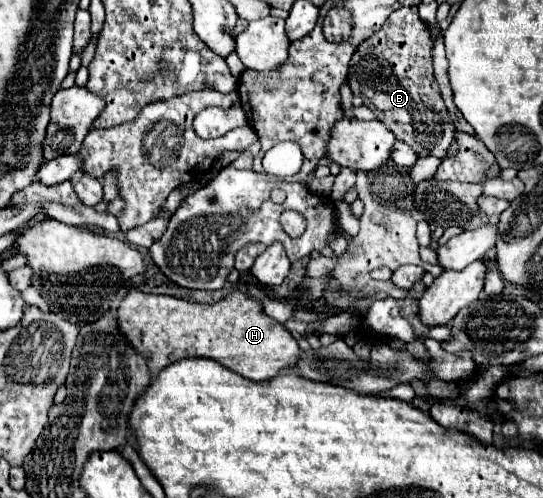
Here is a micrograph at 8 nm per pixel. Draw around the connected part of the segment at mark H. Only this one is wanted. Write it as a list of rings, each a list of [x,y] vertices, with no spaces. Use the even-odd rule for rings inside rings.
[[[130,289],[116,311],[116,321],[118,321],[118,329],[122,331],[122,335],[126,335],[130,347],[134,347],[140,355],[146,355],[146,363],[150,367],[152,379],[164,367],[172,365],[174,361],[204,357],[204,359],[222,363],[222,367],[242,375],[250,381],[268,381],[268,379],[276,377],[280,369],[292,367],[300,353],[296,339],[284,329],[284,325],[270,319],[264,313],[262,305],[258,301],[254,301],[252,297],[244,295],[242,291],[232,291],[222,301],[204,305],[204,303],[190,303],[190,301],[176,299],[176,297],[152,295],[152,293],[142,293],[138,289]]]

